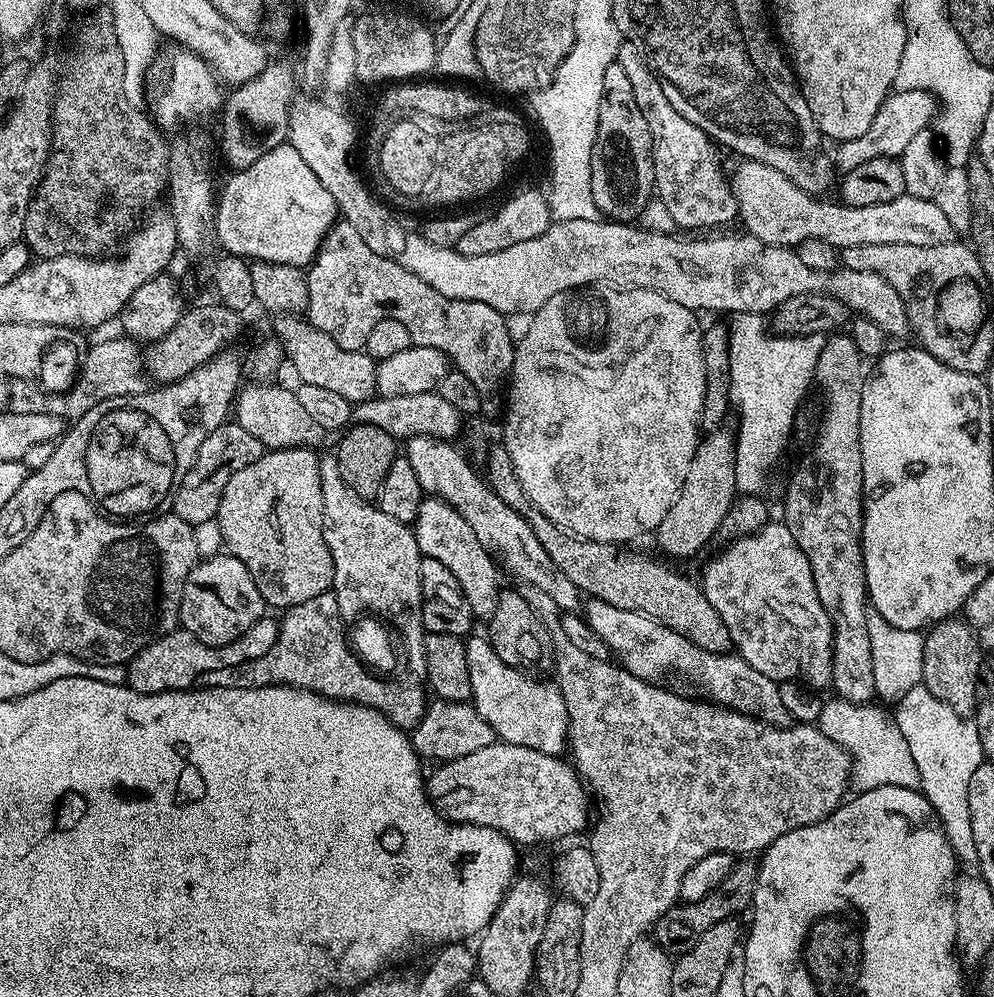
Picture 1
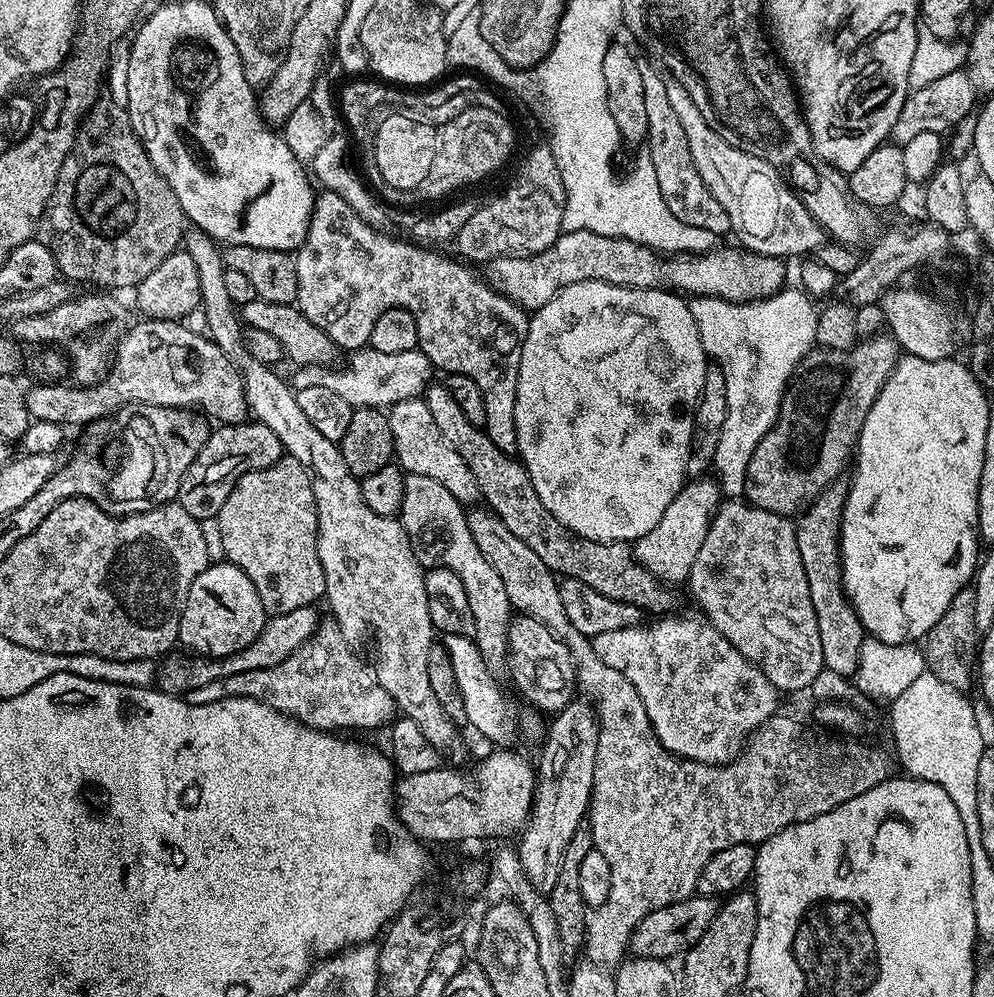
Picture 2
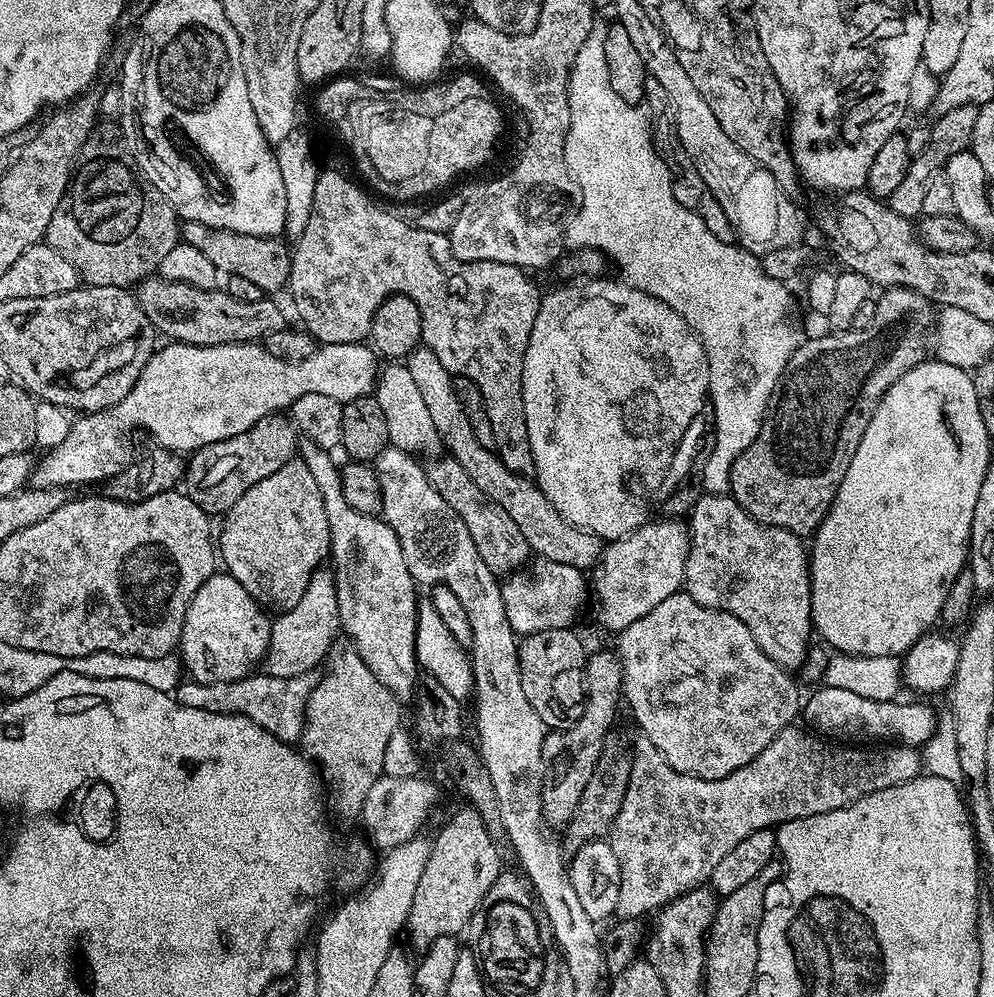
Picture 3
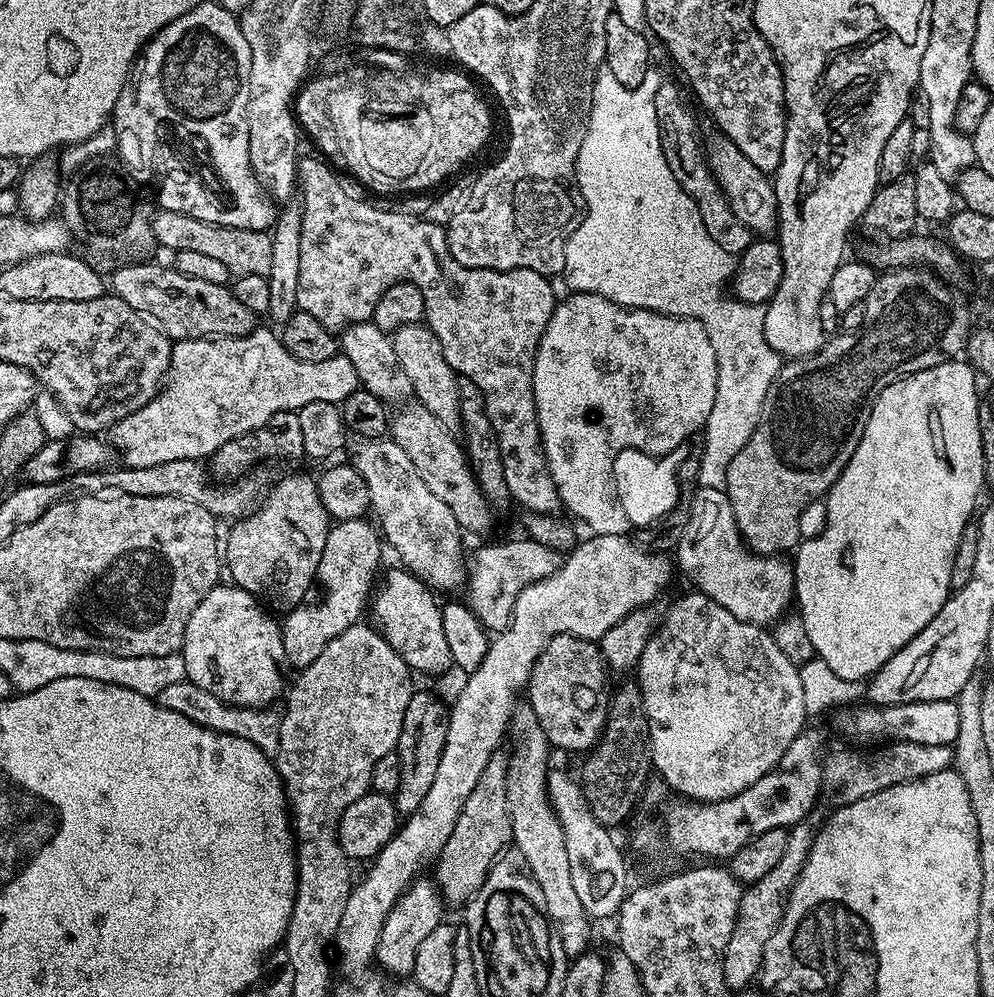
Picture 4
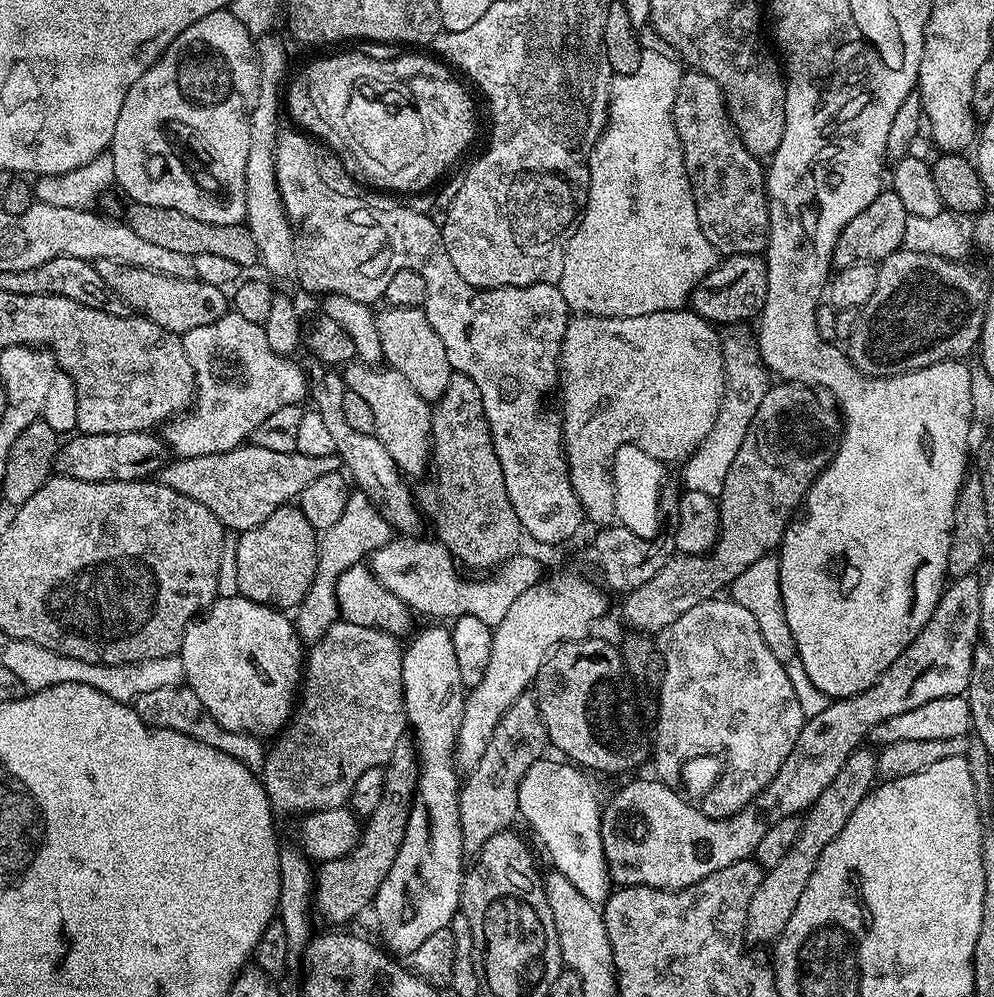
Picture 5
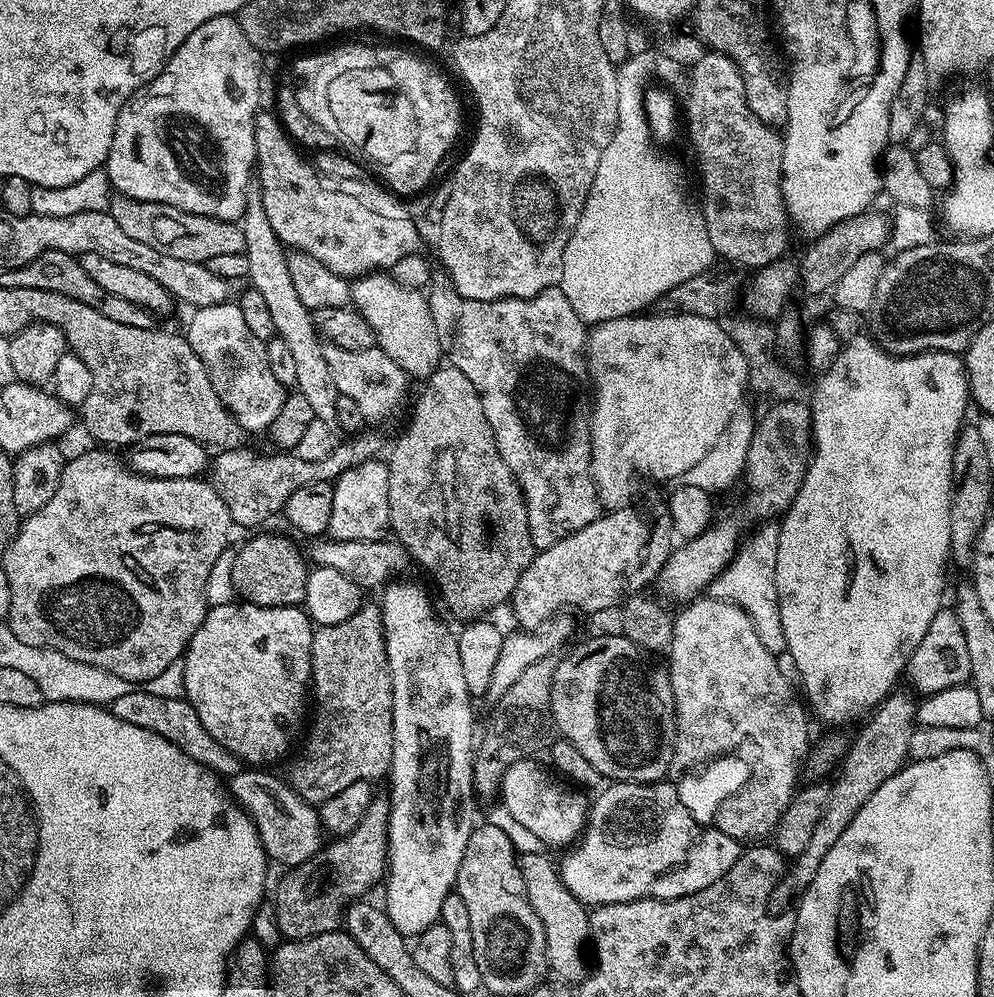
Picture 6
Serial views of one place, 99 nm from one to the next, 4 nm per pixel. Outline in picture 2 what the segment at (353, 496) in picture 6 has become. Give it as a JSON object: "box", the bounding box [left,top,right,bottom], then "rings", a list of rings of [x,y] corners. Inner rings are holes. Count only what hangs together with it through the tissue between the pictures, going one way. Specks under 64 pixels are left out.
{"box":[158,608,318,697],"rings":[[[299,608],[290,610],[290,614],[271,617],[265,623],[262,634],[246,650],[238,654],[230,654],[219,658],[209,658],[195,654],[168,654],[163,657],[162,663],[158,668],[158,687],[161,692],[169,692],[171,696],[183,697],[185,694],[194,691],[198,686],[206,686],[206,682],[214,682],[226,678],[230,674],[242,674],[246,670],[266,670],[270,666],[278,666],[302,646],[302,642],[309,640],[318,627],[317,609]]]}

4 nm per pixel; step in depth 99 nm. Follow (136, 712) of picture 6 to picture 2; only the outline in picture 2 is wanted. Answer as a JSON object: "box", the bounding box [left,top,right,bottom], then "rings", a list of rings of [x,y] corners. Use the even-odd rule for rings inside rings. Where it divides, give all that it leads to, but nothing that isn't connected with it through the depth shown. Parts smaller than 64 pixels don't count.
{"box":[186,618,398,730],"rings":[[[331,618],[319,621],[316,633],[286,662],[278,666],[270,666],[266,670],[246,670],[242,674],[230,674],[221,680],[206,682],[206,686],[198,686],[194,691],[187,693],[186,699],[189,704],[205,704],[206,702],[218,702],[222,698],[254,698],[282,714],[292,716],[301,724],[308,724],[311,728],[321,730],[344,730],[340,728],[380,728],[391,725],[397,719],[398,709],[394,698],[386,694],[382,682],[378,682],[376,670],[371,663],[359,660],[351,652],[349,641],[344,639],[340,627]]]}

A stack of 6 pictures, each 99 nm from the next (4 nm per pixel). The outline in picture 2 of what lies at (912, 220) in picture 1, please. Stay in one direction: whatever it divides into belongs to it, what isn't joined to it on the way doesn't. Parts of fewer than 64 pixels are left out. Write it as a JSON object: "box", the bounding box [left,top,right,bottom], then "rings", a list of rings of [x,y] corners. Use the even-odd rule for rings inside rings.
{"box":[666,78,826,258],"rings":[[[668,78],[666,94],[686,134],[686,146],[690,146],[690,158],[700,180],[708,193],[722,205],[722,210],[726,210],[732,227],[731,235],[740,239],[741,249],[763,256],[804,258],[826,243],[824,228],[788,187],[779,170],[762,158],[754,158],[754,154],[746,154],[746,150],[738,150],[738,146],[730,146],[730,142],[714,131],[706,118],[702,118],[702,110],[698,110],[698,106],[694,106],[694,98],[686,94],[686,86]]]}

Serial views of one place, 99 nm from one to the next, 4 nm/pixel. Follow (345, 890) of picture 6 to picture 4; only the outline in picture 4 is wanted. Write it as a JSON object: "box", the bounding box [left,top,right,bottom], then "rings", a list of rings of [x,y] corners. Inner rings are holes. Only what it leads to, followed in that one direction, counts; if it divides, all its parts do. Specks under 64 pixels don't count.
{"box":[394,691,448,814],"rings":[[[413,691],[410,706],[406,706],[406,718],[402,718],[402,734],[396,743],[396,757],[400,760],[400,778],[398,791],[394,796],[397,813],[411,814],[418,810],[422,798],[434,783],[434,774],[438,770],[438,761],[446,746],[448,729],[447,703],[443,704],[432,692]]]}

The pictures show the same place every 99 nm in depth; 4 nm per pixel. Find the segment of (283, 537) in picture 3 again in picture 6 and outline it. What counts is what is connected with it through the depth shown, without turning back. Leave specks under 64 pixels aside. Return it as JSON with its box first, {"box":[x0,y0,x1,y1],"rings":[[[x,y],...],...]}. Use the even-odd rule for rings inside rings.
{"box":[234,536,309,608],"rings":[[[256,536],[236,548],[234,590],[241,601],[267,608],[290,608],[303,605],[309,565],[288,540],[280,536]]]}

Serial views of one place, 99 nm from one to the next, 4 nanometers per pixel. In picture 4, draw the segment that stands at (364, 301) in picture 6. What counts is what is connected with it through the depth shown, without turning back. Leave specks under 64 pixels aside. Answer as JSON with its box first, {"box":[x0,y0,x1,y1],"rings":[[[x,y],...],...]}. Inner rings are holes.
{"box":[391,322,462,433],"rings":[[[424,322],[402,326],[396,332],[391,333],[391,337],[394,354],[398,354],[398,362],[402,366],[402,370],[406,370],[406,378],[410,378],[412,396],[422,407],[430,410],[430,414],[434,414],[438,418],[438,422],[442,422],[442,426],[446,426],[448,432],[459,433],[462,425],[457,375],[450,366],[450,362],[446,362],[446,354],[442,354],[442,342],[438,342],[432,329]]]}

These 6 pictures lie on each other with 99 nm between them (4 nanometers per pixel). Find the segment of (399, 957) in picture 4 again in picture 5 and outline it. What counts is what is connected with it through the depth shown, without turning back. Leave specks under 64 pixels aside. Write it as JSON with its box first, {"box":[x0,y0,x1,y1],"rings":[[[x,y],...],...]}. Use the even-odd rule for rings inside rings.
{"box":[374,627,466,958],"rings":[[[444,627],[424,628],[418,632],[407,641],[409,644],[405,643],[402,648],[402,686],[404,712],[408,715],[407,727],[414,737],[416,754],[420,762],[420,775],[416,777],[416,791],[410,800],[408,821],[404,827],[398,858],[394,858],[394,866],[390,866],[390,874],[386,874],[374,901],[376,924],[384,938],[383,947],[389,953],[399,954],[404,958],[411,957],[412,952],[418,950],[418,946],[422,946],[426,938],[430,938],[430,934],[449,927],[453,916],[461,911],[460,888],[464,884],[466,871],[466,863],[464,864],[466,853],[460,825],[462,776],[456,769],[454,755],[458,726],[462,724],[466,689],[462,682],[462,674],[458,674],[458,661],[454,654],[451,631]]]}

